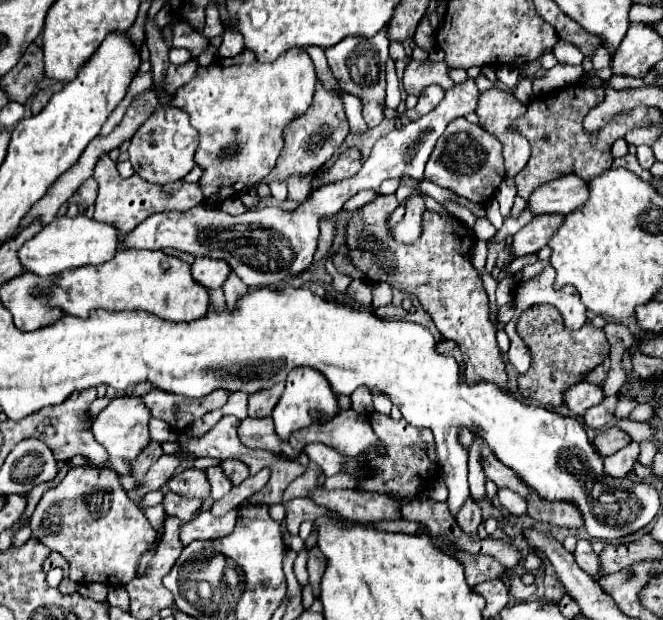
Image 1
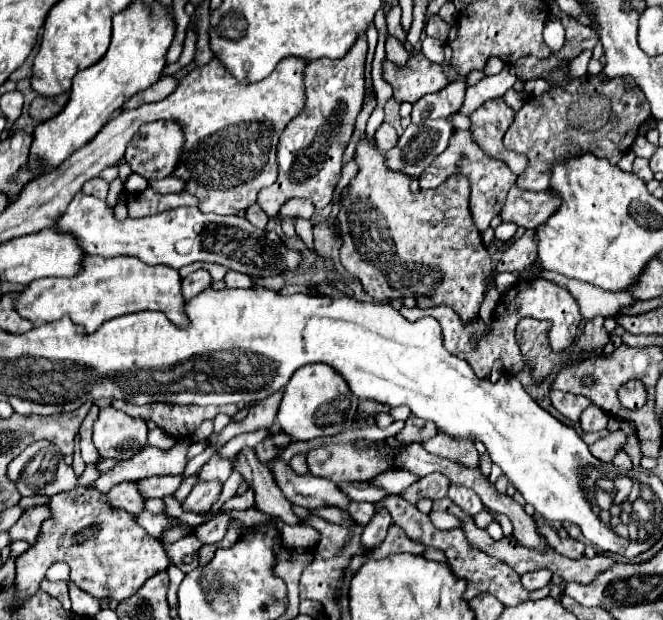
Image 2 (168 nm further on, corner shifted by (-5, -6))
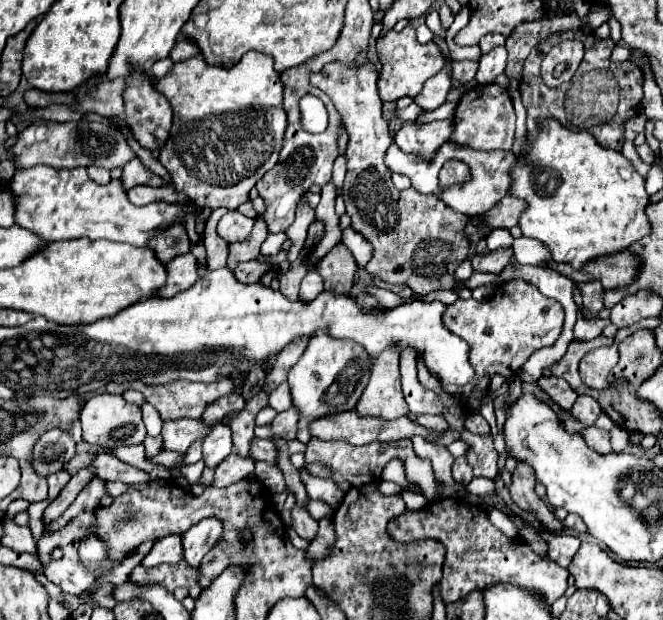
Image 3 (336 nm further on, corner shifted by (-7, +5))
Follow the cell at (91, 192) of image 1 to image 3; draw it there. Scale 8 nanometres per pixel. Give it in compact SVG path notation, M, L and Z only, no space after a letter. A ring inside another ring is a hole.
M89 167L87 171L89 171L89 177L91 177L91 181L95 181L95 183L99 183L99 185L107 185L107 183L111 181L111 177L109 177L109 171L107 171L107 169Z

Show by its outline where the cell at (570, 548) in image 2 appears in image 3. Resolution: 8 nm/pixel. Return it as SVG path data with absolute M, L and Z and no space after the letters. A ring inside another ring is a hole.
M517 463L515 471L511 475L513 475L511 485L509 485L511 501L523 513L531 513L535 519L539 519L541 523L545 523L551 531L561 531L563 529L563 523L559 519L555 519L553 511L535 493L535 483L537 483L535 471L527 463Z

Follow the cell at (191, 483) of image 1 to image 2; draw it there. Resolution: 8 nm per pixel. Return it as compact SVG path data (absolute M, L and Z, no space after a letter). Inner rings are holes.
M153 476L149 480L139 480L139 492L145 498L165 498L173 494L181 482L185 482L185 476Z

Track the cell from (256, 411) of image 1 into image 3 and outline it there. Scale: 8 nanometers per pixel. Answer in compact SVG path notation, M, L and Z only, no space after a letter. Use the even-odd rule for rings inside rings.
M175 419L165 421L161 429L163 449L167 451L187 451L195 439L203 439L209 431L209 425L203 425L199 419Z

